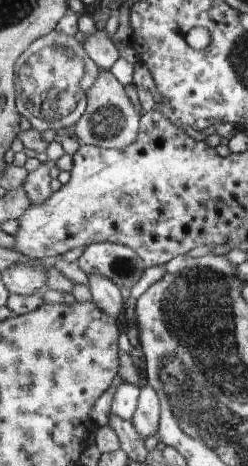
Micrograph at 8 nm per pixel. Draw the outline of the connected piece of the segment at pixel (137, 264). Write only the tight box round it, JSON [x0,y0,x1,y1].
[78,242,149,289]

